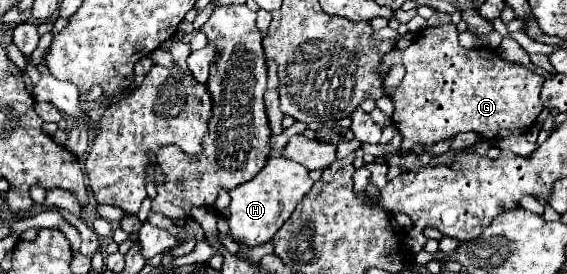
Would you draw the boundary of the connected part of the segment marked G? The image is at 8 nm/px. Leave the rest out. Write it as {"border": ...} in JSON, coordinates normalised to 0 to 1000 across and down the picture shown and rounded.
{"border":[[[799,84],[753,99],[721,172],[686,186],[665,237],[665,274],[679,288],[686,252],[704,230],[714,237],[718,266],[686,354],[697,391],[693,456],[711,493],[711,551],[732,529],[774,522],[817,478],[834,478],[862,507],[919,493],[958,405],[951,339],[961,281],[915,230],[884,215],[866,179],[813,172]]]}

